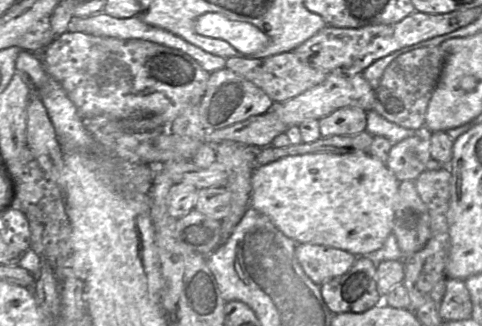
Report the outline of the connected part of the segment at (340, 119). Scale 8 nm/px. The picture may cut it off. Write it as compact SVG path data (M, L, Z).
M343 107L318 120L321 137L355 135L366 131L366 111Z

